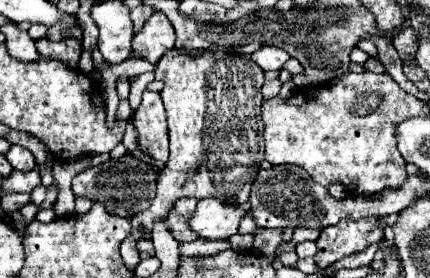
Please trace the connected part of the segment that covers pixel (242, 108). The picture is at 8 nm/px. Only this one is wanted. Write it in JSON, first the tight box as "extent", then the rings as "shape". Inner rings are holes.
{"extent":[131,48,265,242],"shape":[[[173,48],[161,56],[155,68],[155,80],[165,82],[161,98],[167,110],[171,154],[169,154],[169,162],[159,172],[159,174],[167,174],[167,178],[159,180],[157,200],[153,200],[151,208],[131,218],[131,226],[133,226],[131,236],[135,242],[143,240],[145,234],[151,234],[155,220],[167,216],[171,206],[181,198],[197,198],[197,200],[217,198],[219,202],[231,204],[231,206],[241,206],[249,202],[249,192],[259,172],[259,164],[263,160],[263,150],[265,150],[263,122],[261,122],[263,70],[247,54],[217,50],[217,52],[205,52],[203,56],[191,58],[189,54]]]}

